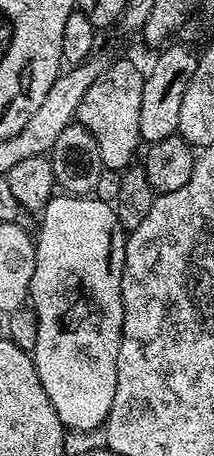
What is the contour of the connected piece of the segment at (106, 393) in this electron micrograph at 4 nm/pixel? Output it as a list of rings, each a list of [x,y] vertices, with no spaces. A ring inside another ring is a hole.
[[[62,193],[55,196],[40,211],[41,227],[35,230],[35,241],[37,247],[37,259],[35,260],[34,275],[31,276],[29,298],[31,307],[37,314],[38,340],[31,351],[33,363],[39,372],[39,380],[43,384],[43,392],[51,400],[59,420],[70,431],[93,430],[104,427],[106,418],[109,417],[111,400],[115,400],[115,384],[117,383],[117,361],[119,360],[119,344],[121,343],[121,329],[123,328],[123,300],[121,299],[121,285],[123,284],[123,268],[125,267],[125,243],[118,240],[113,242],[113,233],[118,233],[119,223],[117,211],[110,203],[100,202],[96,196],[74,196]]]

